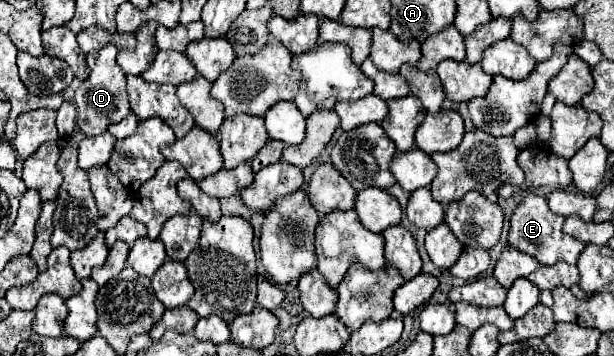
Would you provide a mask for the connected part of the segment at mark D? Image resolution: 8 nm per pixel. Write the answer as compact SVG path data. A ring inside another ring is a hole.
M108 43L100 51L86 55L88 67L90 67L90 77L80 83L80 87L76 89L76 97L74 97L76 99L74 105L80 113L78 125L86 137L104 133L110 123L118 123L130 111L130 103L128 103L128 95L126 95L126 75L116 63L116 53L118 53L116 45Z

